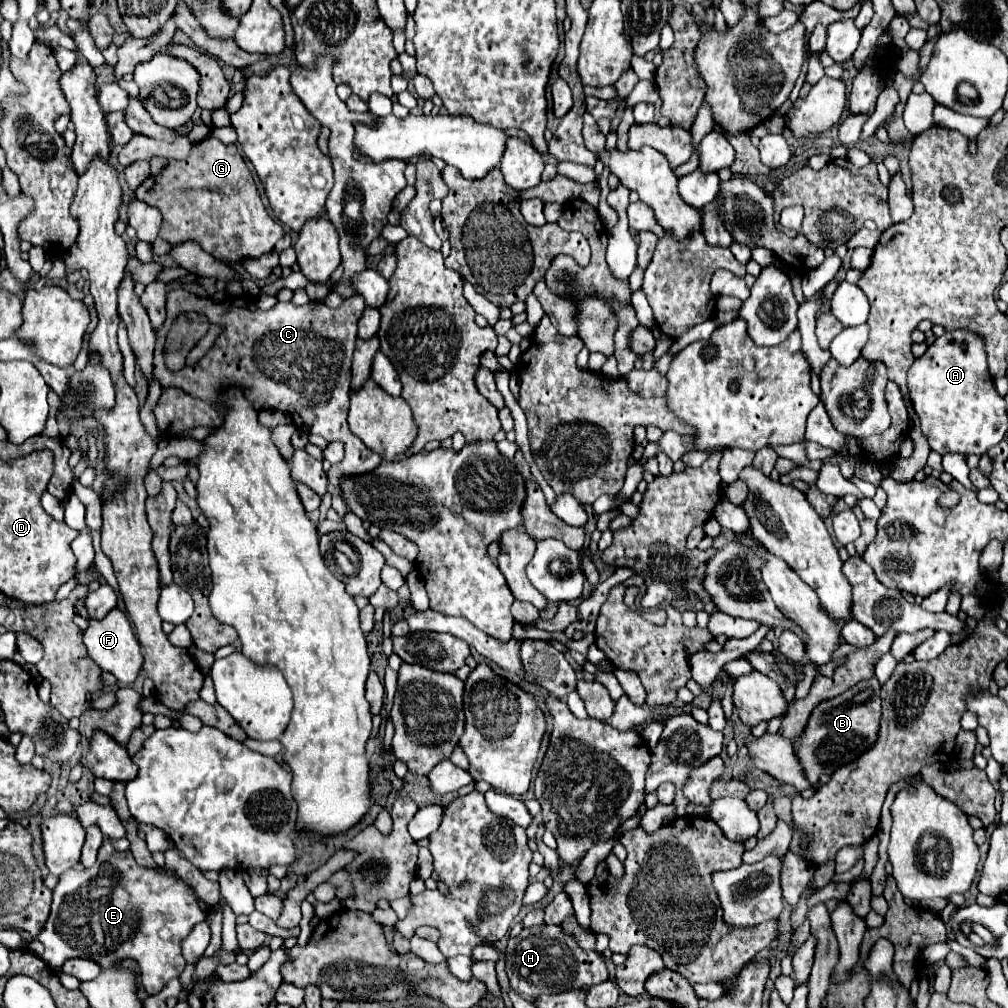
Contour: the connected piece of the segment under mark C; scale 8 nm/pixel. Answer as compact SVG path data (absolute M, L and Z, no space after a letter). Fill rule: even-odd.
M183 288L167 294L167 320L157 334L155 372L153 376L167 386L177 386L191 396L207 400L209 404L223 404L223 394L229 388L241 388L255 410L275 408L287 412L295 426L307 434L319 434L327 442L341 440L345 457L327 472L333 488L341 488L341 478L361 476L381 464L381 456L363 446L363 442L349 430L349 382L351 358L357 340L357 322L365 310L361 296L353 296L339 308L329 308L325 302L309 302L295 306L291 302L277 302L271 310L259 310L255 296L237 296L225 302L211 302L195 296ZM183 312L201 312L211 324L221 326L221 334L211 350L193 366L183 366L171 372L163 360L165 336Z

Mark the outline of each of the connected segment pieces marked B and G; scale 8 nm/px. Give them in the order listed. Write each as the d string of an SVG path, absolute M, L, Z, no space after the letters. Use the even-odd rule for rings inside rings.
M871 676L869 680L857 682L841 696L821 702L813 710L803 736L799 738L799 742L793 744L809 782L817 784L821 774L833 774L837 768L853 762L861 752L865 752L869 746L875 744L879 732L879 720L881 720L879 690L881 684L877 676Z
M217 138L201 140L193 146L187 160L169 160L169 166L163 168L161 174L149 176L139 188L137 188L137 200L155 206L163 214L163 228L159 230L159 236L171 244L179 244L185 240L193 240L201 244L205 252L209 252L215 258L221 258L223 262L239 262L243 258L259 258L273 250L277 240L285 236L285 230L279 222L275 222L259 196L259 190L255 186L253 174L247 168L247 162L243 160L239 148L227 146Z

